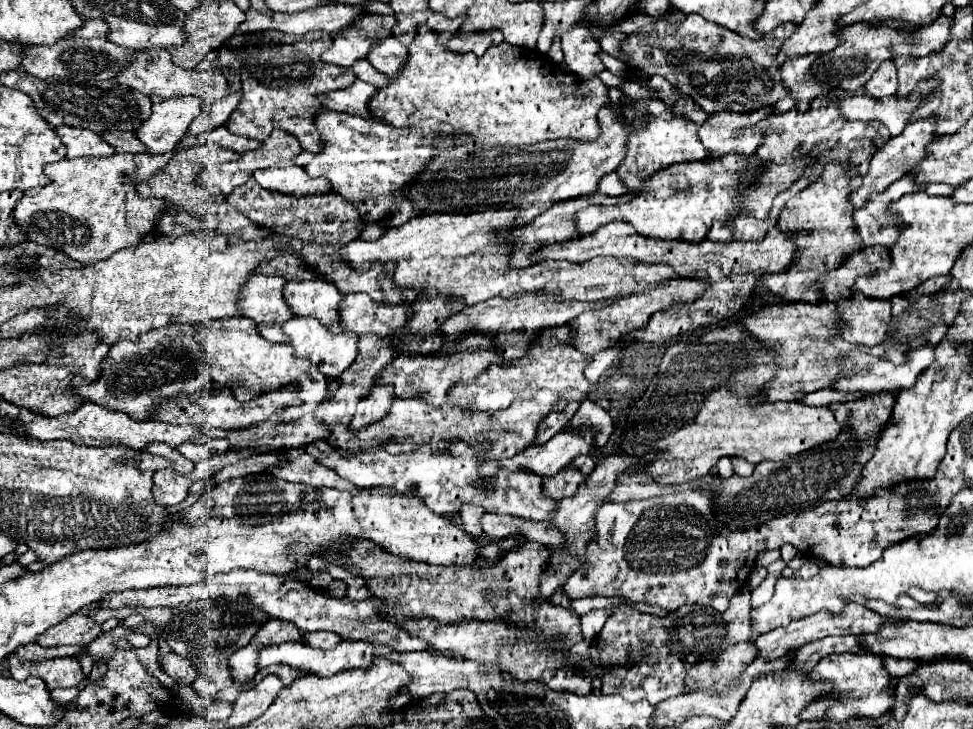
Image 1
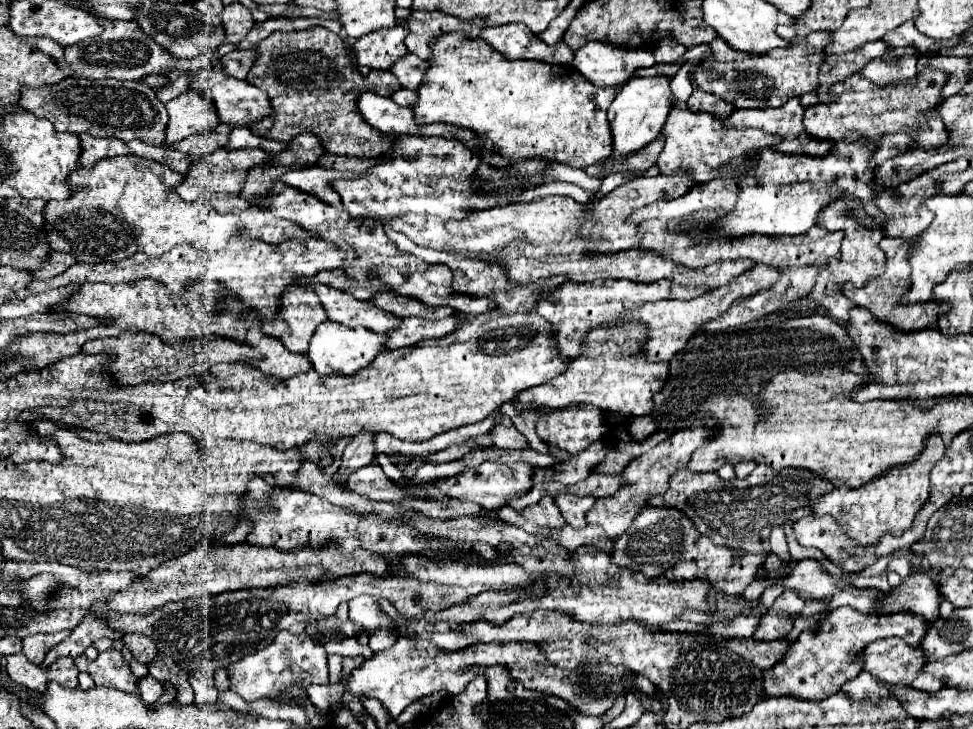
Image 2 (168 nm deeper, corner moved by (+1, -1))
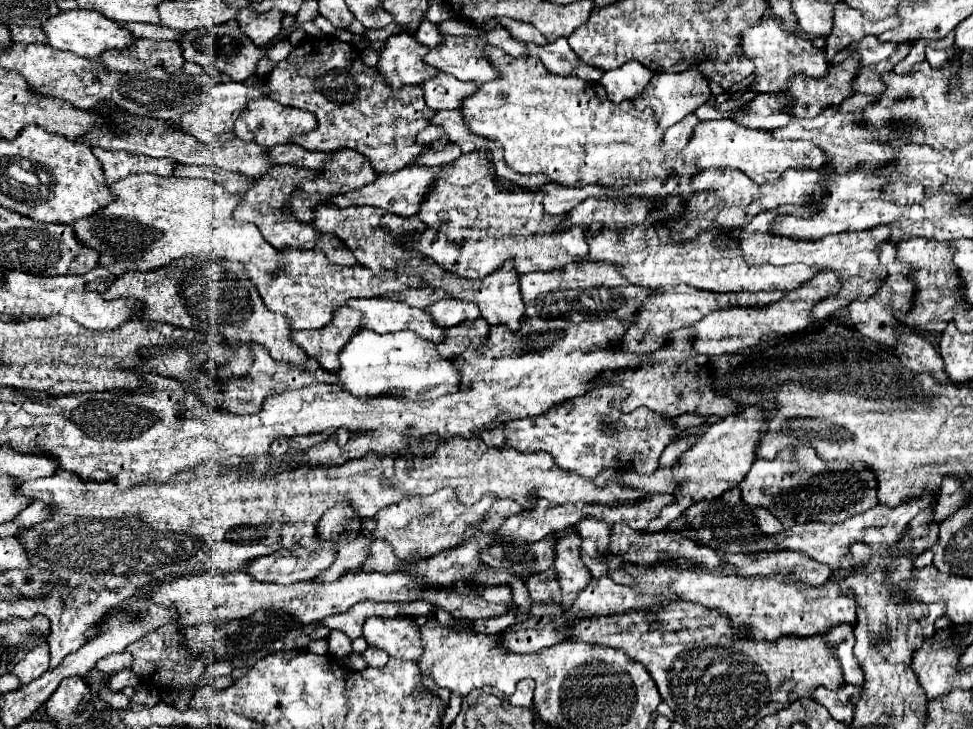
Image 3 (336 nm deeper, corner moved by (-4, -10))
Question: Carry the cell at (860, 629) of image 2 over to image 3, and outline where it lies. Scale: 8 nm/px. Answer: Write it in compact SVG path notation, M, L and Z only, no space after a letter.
M840 623L840 625L830 627L822 637L826 639L828 647L832 649L832 655L838 657L844 681L850 683L850 685L864 685L864 677L860 673L860 665L858 665L858 661L854 657L854 651L852 651L854 649L852 627L848 623Z

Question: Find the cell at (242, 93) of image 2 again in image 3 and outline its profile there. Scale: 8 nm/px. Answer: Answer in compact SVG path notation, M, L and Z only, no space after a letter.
M262 97L248 101L246 109L238 117L238 123L234 123L234 135L244 141L254 141L258 145L268 147L268 145L284 145L288 143L290 135L312 131L312 127L316 127L316 119L312 113L294 107L284 107L270 97Z

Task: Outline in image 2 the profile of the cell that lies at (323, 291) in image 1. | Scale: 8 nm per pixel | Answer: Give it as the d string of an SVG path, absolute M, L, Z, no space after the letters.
M315 284L313 290L321 298L321 304L329 320L339 322L343 326L349 326L349 328L363 326L367 330L385 334L401 324L401 318L393 314L385 314L385 310L373 306L369 300L357 300L343 290L323 286L323 284Z

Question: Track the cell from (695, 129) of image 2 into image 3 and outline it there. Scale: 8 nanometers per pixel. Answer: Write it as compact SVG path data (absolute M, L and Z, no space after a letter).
M730 119L720 121L702 121L694 127L688 145L682 149L682 159L686 167L694 169L740 169L754 183L770 183L778 181L786 169L814 171L824 167L822 151L814 147L814 143L806 141L776 141L766 129L748 129Z

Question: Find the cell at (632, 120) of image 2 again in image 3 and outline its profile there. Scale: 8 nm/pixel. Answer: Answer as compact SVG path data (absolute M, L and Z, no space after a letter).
M690 69L684 73L654 73L644 91L636 99L632 99L632 105L636 109L652 109L658 121L658 131L664 133L670 125L678 123L688 113L694 113L702 103L706 103L708 95L710 95L708 81L698 69Z

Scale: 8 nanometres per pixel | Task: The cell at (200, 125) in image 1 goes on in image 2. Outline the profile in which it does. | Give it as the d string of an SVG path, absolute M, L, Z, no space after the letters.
M137 156L105 158L93 170L79 168L69 176L79 192L69 200L47 204L45 230L49 244L53 250L75 256L77 262L93 264L131 258L137 252L161 256L177 244L221 250L233 236L243 234L233 220L215 212L205 200L181 200L175 186L183 180L183 174Z

